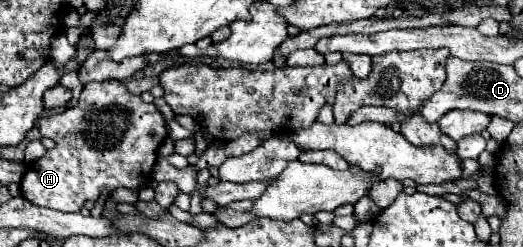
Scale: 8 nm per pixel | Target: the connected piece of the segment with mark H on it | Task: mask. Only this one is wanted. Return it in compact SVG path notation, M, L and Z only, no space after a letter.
M119 81L85 85L79 103L63 113L43 117L39 121L39 131L43 137L51 137L57 145L55 149L49 149L41 159L31 163L21 181L21 195L33 205L65 213L79 211L85 201L97 201L103 189L115 191L119 187L125 187L137 191L145 185L151 185L149 179L155 165L155 153L169 135L161 111L153 103L145 103L141 101L141 97L129 93Z

